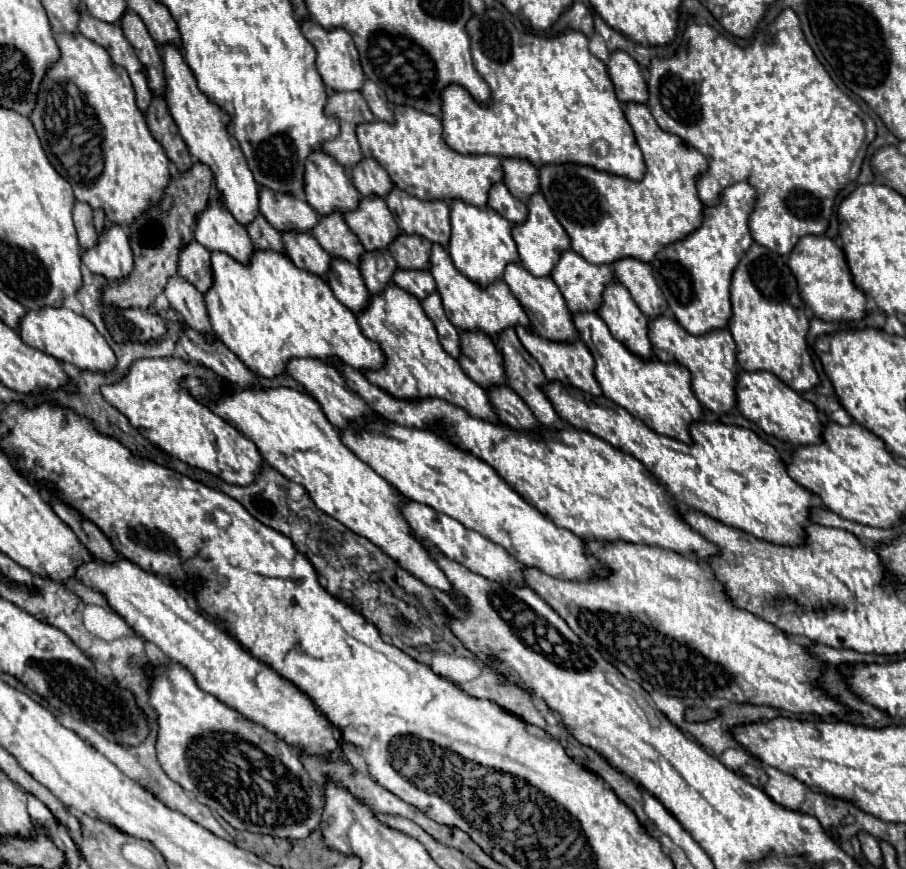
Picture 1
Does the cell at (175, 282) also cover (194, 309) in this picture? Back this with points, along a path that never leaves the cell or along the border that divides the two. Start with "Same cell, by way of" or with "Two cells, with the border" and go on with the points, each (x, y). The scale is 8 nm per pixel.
Same cell, by way of (191, 298)

